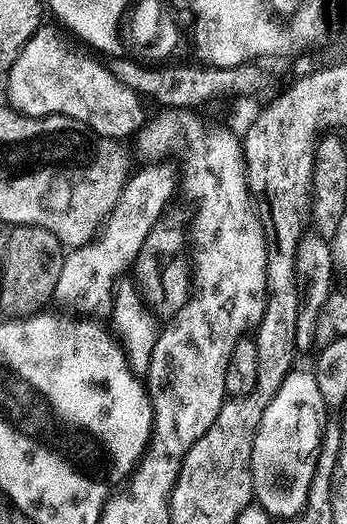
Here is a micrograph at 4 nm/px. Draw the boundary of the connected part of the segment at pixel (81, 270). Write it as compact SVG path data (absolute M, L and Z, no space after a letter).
M144 165L140 172L133 174L124 184L124 191L118 197L114 209L104 220L95 239L90 240L86 245L71 248L65 254L62 273L58 273L58 285L52 294L55 306L65 307L65 312L76 317L92 317L97 311L98 314L107 316L112 309L114 292L121 282L120 274L127 272L132 262L138 257L138 249L142 249L142 241L151 231L157 230L160 222L160 214L164 211L164 202L172 195L172 190L177 190L178 179L168 165Z

